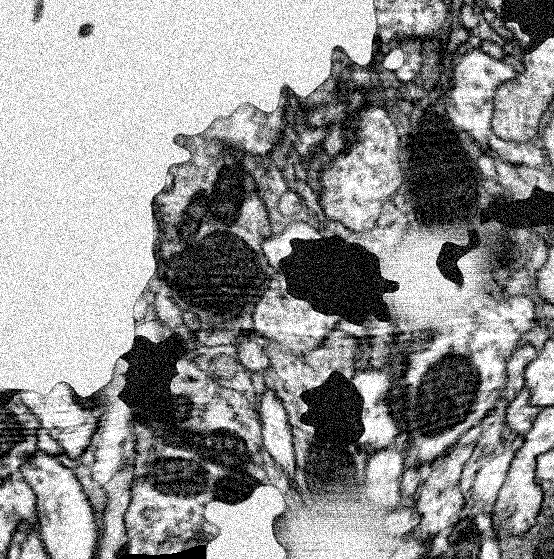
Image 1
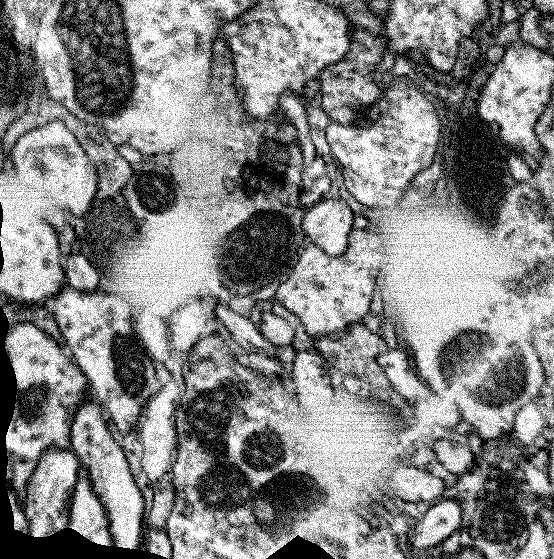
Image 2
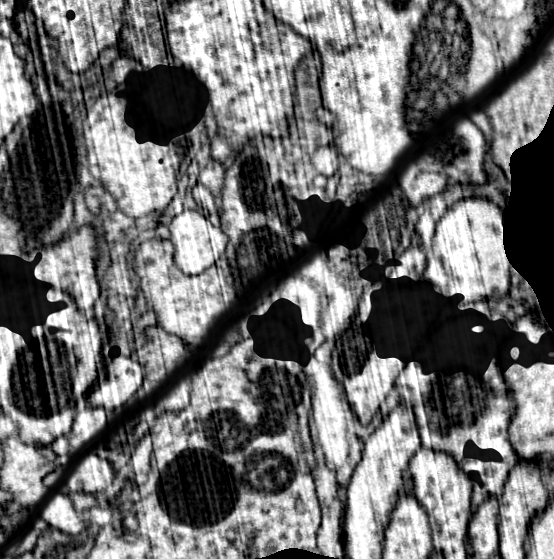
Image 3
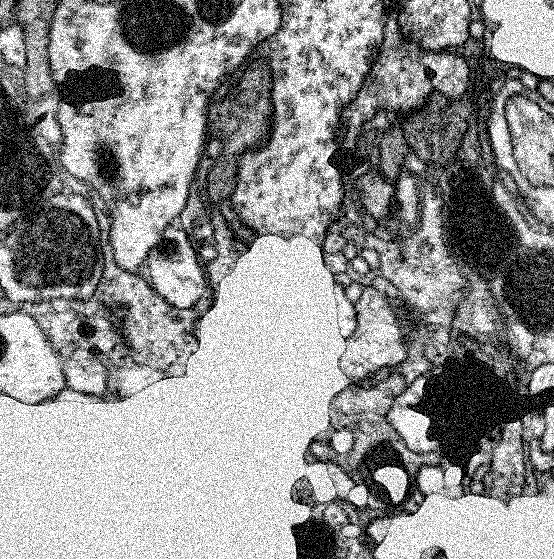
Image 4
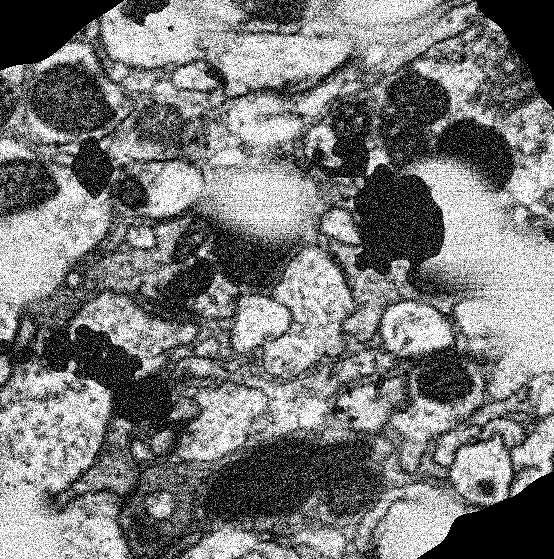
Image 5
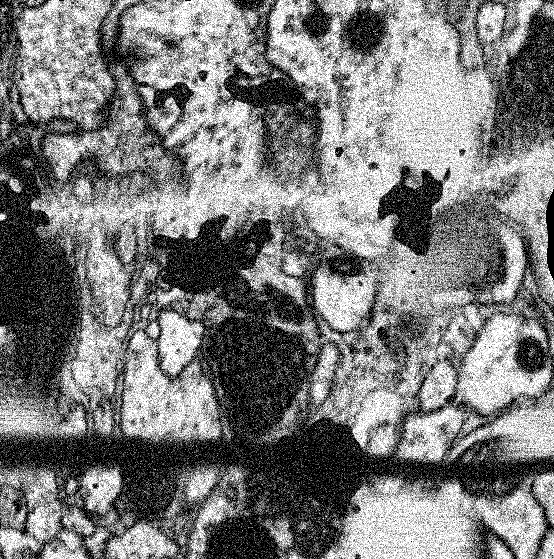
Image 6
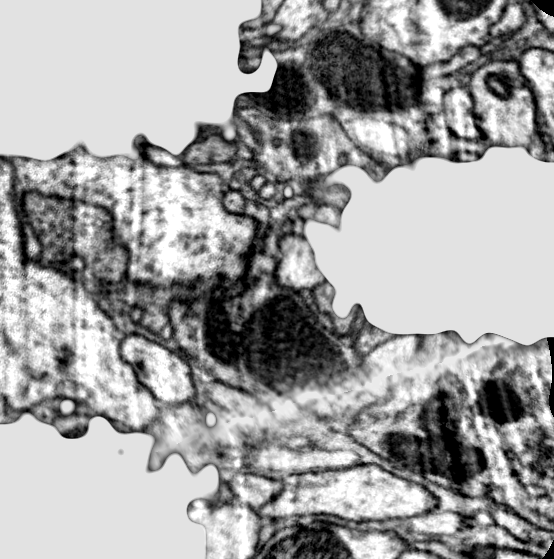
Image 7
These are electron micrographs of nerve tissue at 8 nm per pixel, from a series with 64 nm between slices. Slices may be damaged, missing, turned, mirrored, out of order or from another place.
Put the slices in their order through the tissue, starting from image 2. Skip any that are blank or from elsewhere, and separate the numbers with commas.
2, 3, 1, 5, 6, 4, 7

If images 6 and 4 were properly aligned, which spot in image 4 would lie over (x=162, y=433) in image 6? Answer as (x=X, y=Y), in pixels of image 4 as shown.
(x=358, y=366)

